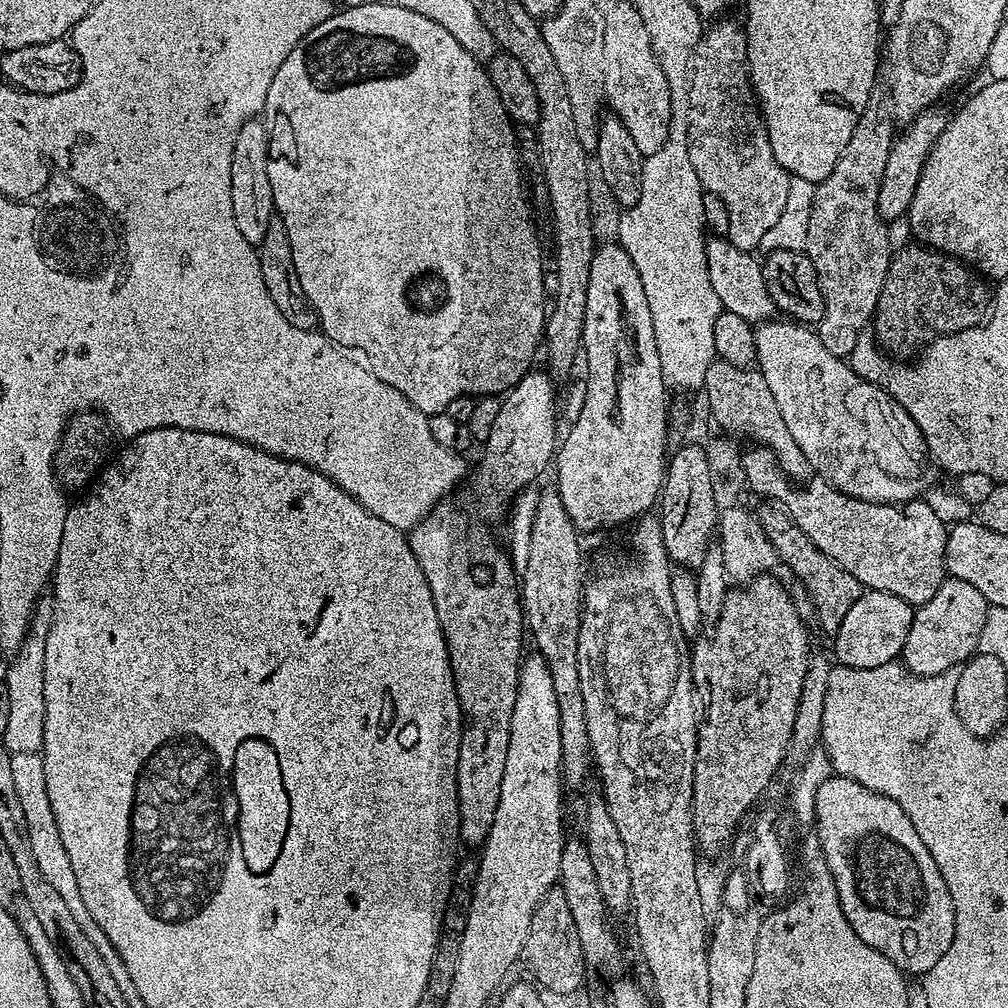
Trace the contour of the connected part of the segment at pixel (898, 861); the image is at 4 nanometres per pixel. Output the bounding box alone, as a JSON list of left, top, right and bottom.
[818,774,956,977]

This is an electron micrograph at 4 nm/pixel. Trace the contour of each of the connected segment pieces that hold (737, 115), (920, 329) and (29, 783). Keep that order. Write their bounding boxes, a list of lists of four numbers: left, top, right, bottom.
[[688,19,792,252],[874,242,990,357],[10,752,98,937]]

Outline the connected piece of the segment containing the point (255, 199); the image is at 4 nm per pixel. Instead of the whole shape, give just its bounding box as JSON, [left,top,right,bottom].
[230,118,275,246]

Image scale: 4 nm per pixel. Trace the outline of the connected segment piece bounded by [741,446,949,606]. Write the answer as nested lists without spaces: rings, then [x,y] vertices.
[[[752,446],[752,449],[741,455],[741,464],[745,470],[745,482],[747,487],[758,495],[765,496],[765,501],[775,502],[779,507],[787,512],[788,517],[796,523],[798,530],[802,530],[802,534],[806,534],[810,538],[810,542],[814,542],[814,546],[818,546],[818,550],[822,550],[822,554],[826,554],[834,562],[838,562],[838,566],[842,566],[842,570],[846,570],[850,574],[854,574],[854,578],[858,578],[858,582],[865,588],[874,592],[885,592],[886,594],[894,594],[898,598],[902,598],[907,604],[919,606],[930,602],[930,598],[934,598],[934,594],[938,594],[938,586],[942,586],[942,582],[946,578],[946,569],[944,567],[944,559],[946,558],[946,542],[948,541],[949,525],[942,522],[942,518],[938,518],[938,514],[934,514],[934,510],[930,510],[927,499],[917,498],[909,500],[907,504],[879,504],[878,502],[866,502],[859,500],[853,496],[847,496],[839,492],[832,484],[819,478],[812,478],[803,486],[797,486],[793,481],[789,480],[784,472],[776,464],[774,454],[768,448]]]

